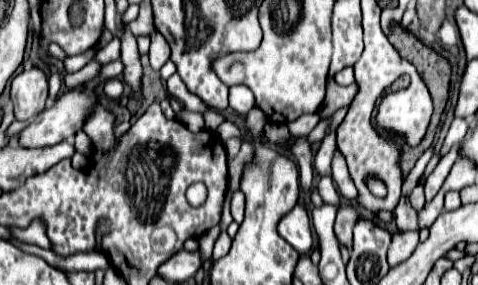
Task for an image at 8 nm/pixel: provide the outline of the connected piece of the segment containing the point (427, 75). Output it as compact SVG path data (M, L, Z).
M394 23L394 25L390 27L388 41L394 45L394 49L398 51L398 55L400 55L402 59L408 59L410 63L414 63L414 67L418 69L420 77L424 79L426 87L430 89L430 95L432 95L432 101L434 101L434 115L432 115L432 123L430 123L426 137L424 137L422 143L416 147L410 147L406 145L406 143L404 144L404 153L401 162L404 180L415 165L416 161L434 142L436 131L438 131L438 127L440 127L440 121L442 121L442 115L444 115L444 109L446 109L446 103L448 103L448 97L450 97L451 65L447 59L438 55L432 47L424 45L424 41L422 41L420 37L416 37L412 31L408 31L406 27L402 27L400 23Z

